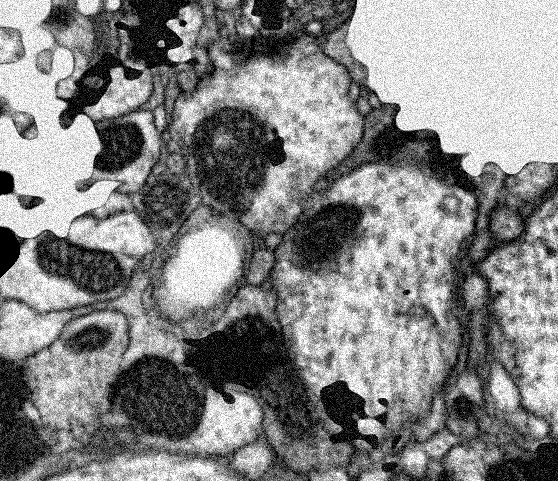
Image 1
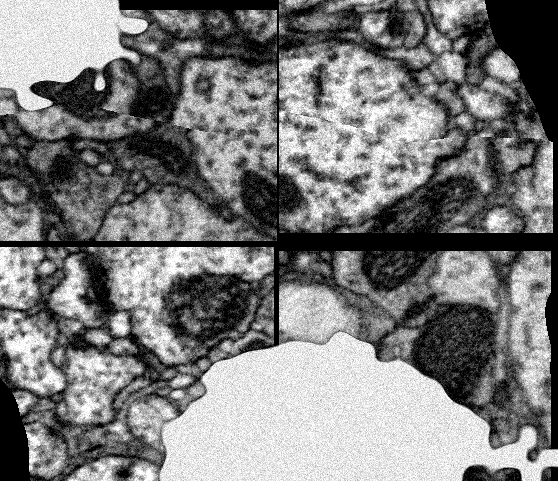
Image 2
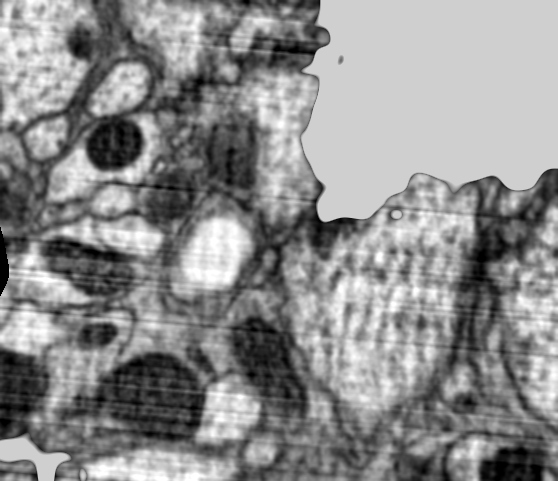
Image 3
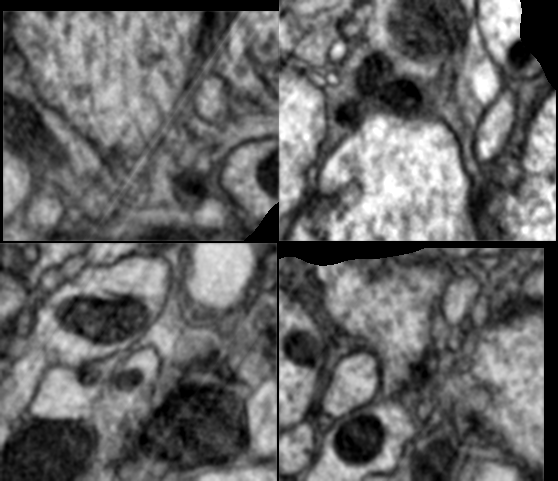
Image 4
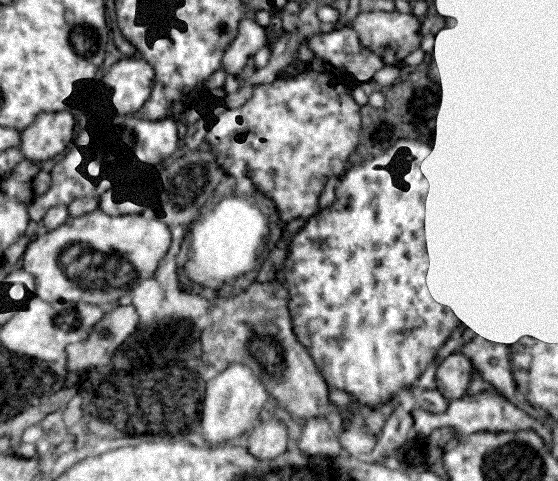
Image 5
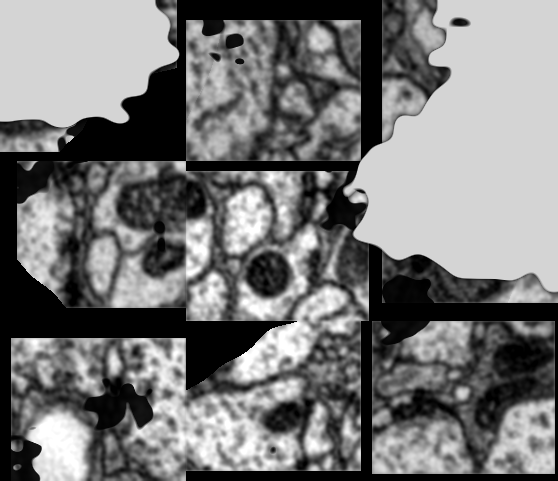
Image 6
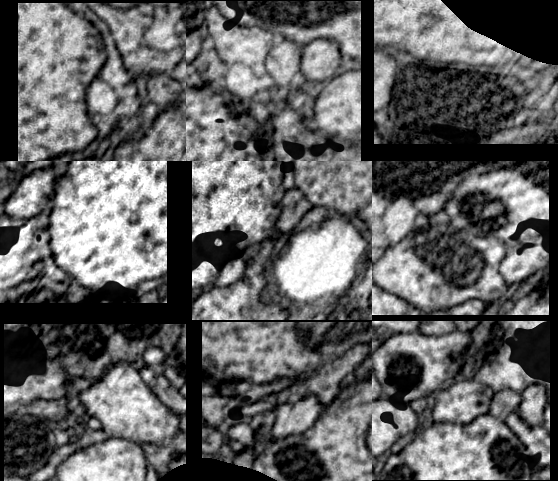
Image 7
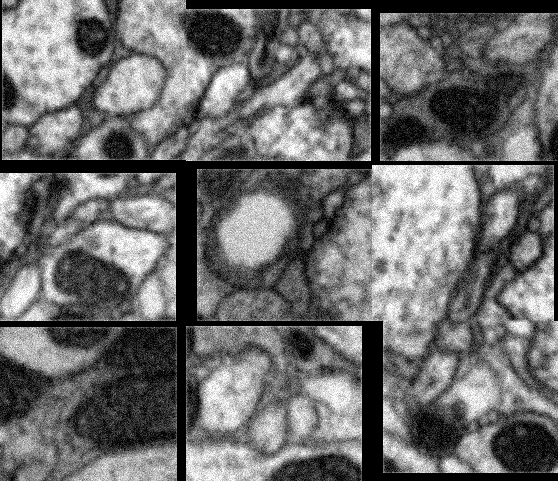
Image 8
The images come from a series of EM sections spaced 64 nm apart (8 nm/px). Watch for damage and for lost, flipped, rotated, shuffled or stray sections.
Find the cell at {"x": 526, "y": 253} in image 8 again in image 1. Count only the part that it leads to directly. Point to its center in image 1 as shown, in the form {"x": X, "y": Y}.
{"x": 505, "y": 224}

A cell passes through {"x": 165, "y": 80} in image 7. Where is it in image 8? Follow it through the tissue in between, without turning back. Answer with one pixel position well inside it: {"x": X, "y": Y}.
{"x": 453, "y": 336}

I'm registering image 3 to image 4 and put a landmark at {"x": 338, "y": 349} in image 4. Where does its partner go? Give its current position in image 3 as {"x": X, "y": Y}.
{"x": 118, "y": 52}

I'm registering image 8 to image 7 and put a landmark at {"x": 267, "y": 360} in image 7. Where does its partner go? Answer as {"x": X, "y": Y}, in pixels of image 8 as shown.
{"x": 273, "y": 127}

